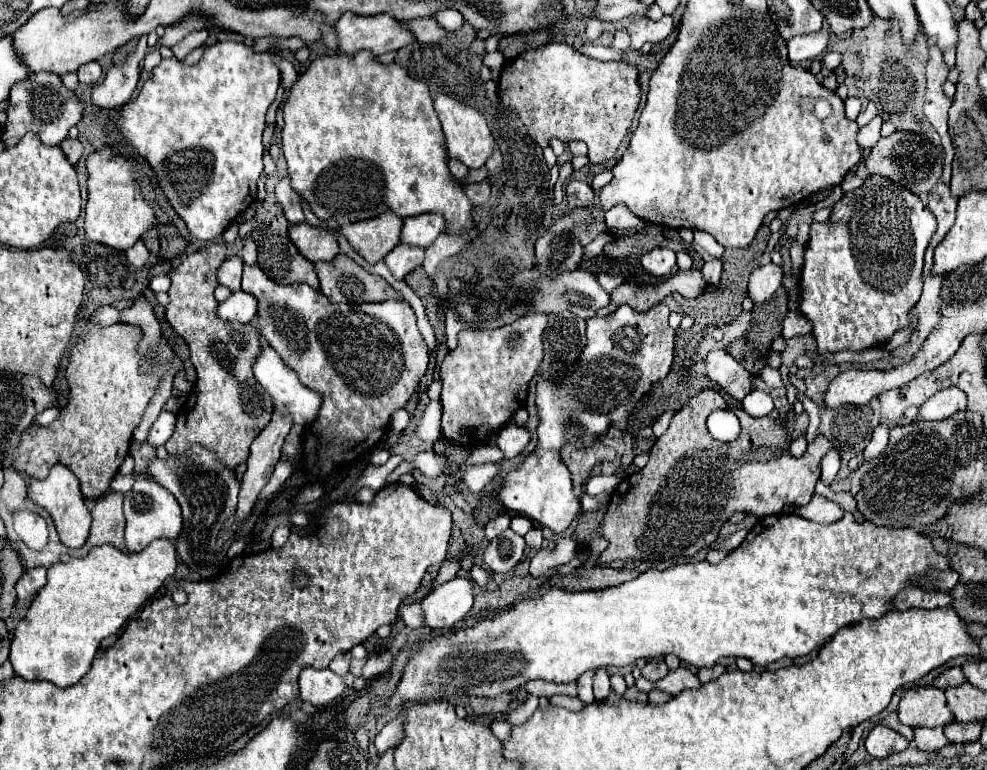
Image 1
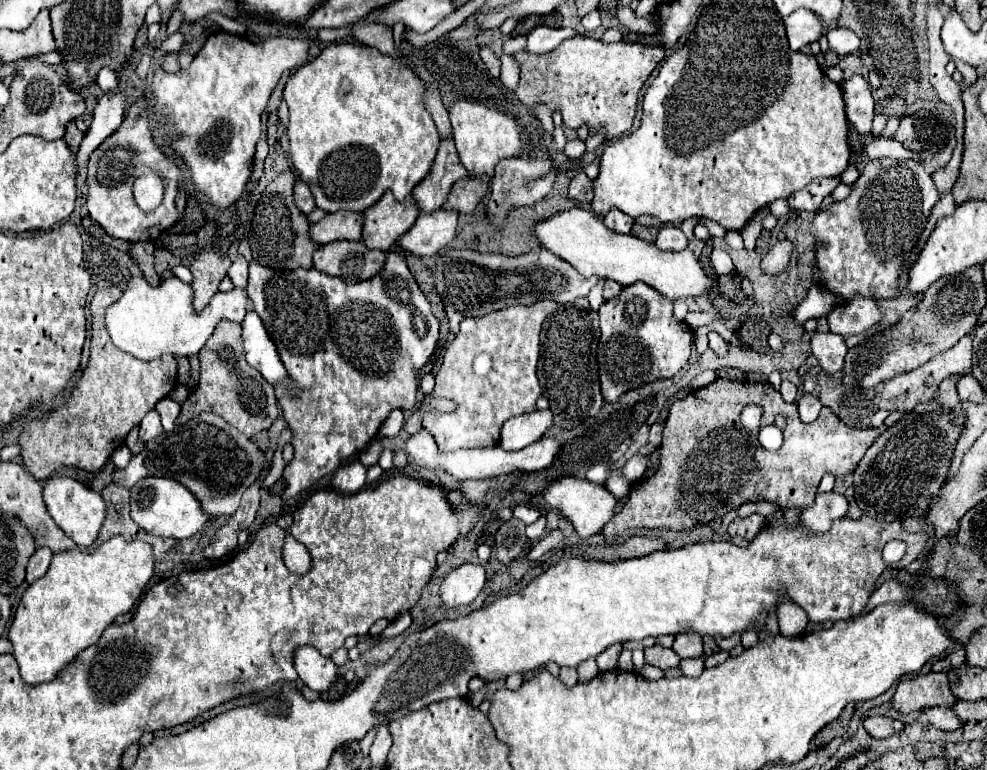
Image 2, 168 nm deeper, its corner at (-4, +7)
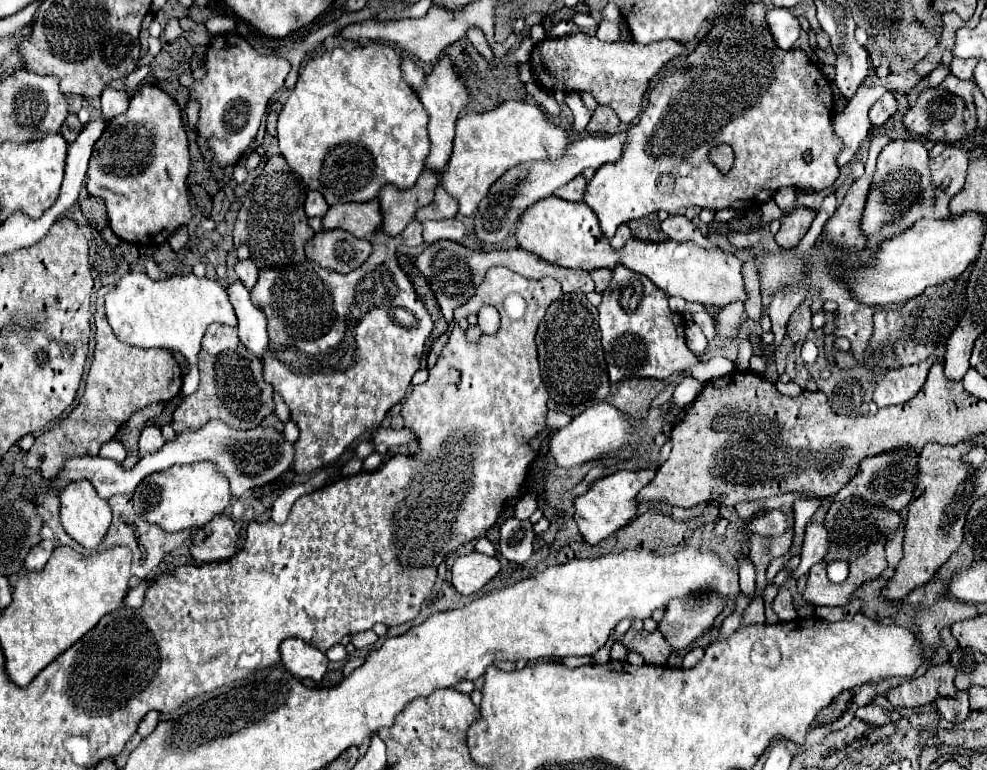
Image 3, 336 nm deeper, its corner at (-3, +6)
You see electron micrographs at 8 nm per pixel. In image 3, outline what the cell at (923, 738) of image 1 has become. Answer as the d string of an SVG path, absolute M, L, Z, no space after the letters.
M967 691L965 693L957 693L955 697L941 697L935 701L935 707L939 711L939 715L951 723L959 723L963 721L971 709L969 709L969 701L967 701Z

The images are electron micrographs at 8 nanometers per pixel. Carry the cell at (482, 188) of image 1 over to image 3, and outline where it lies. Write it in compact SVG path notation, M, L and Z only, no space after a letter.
M439 185L435 189L435 199L431 205L427 207L421 207L417 211L417 219L423 221L423 219L451 219L459 213L459 205L457 205L457 199L451 197L443 185Z

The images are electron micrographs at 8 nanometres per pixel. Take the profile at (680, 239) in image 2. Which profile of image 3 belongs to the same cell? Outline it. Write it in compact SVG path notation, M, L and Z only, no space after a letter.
M673 215L673 219L665 219L661 223L661 231L673 239L673 241L693 241L707 251L719 249L712 244L705 236L701 235L701 231L697 229L697 225L693 221L689 221L685 215Z

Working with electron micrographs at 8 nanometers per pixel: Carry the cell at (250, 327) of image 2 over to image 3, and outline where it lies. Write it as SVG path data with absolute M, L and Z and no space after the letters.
M235 281L227 287L229 301L235 307L237 313L237 329L241 343L257 357L263 359L263 355L269 349L269 337L267 337L267 319L265 313L255 307L249 299L249 291L243 287L241 281Z

